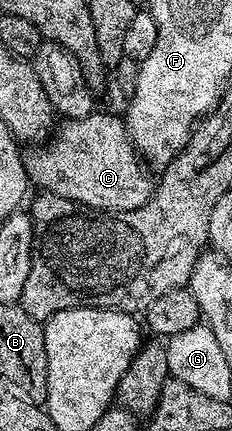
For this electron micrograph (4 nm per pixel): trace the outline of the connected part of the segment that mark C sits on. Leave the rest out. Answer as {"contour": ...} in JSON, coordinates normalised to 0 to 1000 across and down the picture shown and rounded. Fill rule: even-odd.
{"contour":[[[401,262],[345,276],[272,276],[198,329],[121,339],[95,353],[108,401],[147,432],[151,425],[168,432],[172,445],[207,443],[246,457],[280,457],[401,490],[586,490],[647,466],[659,415],[634,408],[638,390],[608,376],[565,332],[543,283],[517,269],[509,276],[496,267],[427,265]]]}

